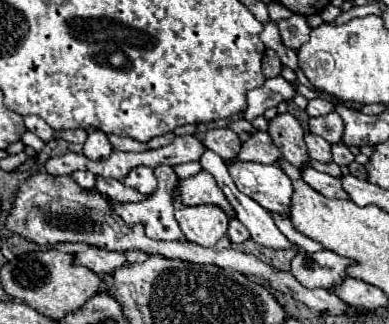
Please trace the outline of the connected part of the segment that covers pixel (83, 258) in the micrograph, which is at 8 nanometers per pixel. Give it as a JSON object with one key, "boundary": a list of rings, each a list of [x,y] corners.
{"boundary":[[[89,247],[83,253],[75,253],[75,263],[89,267],[97,275],[111,275],[117,267],[127,263],[125,253],[109,253],[99,247]]]}

